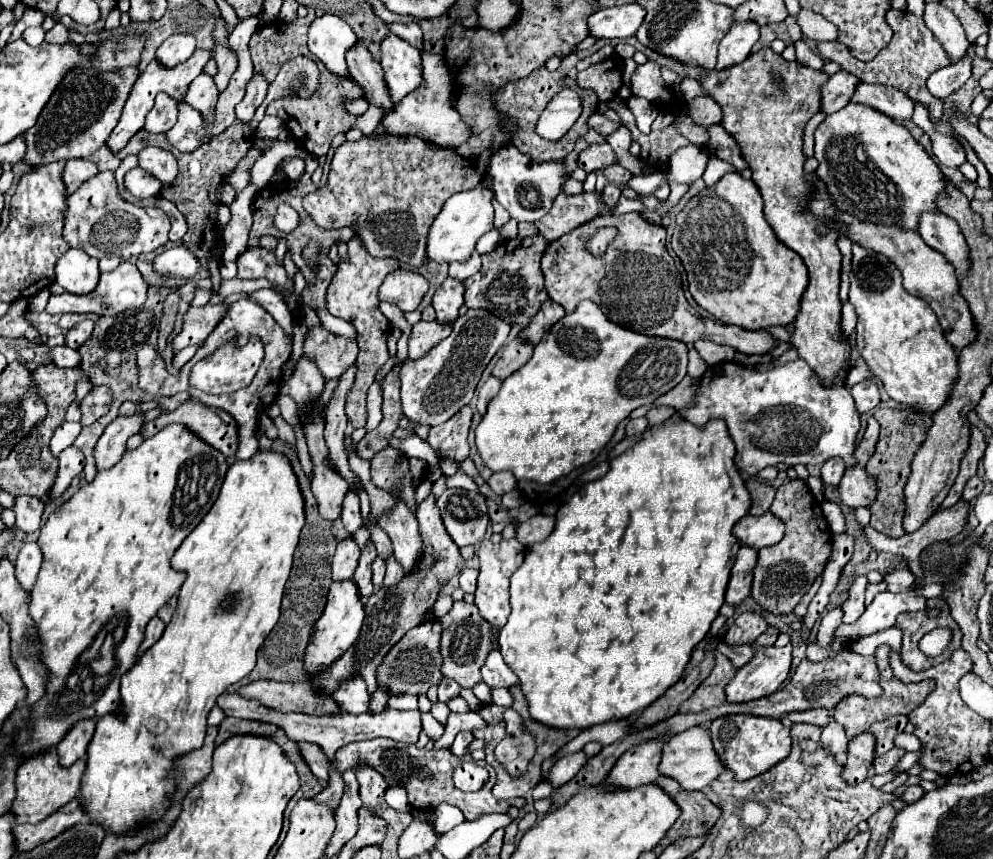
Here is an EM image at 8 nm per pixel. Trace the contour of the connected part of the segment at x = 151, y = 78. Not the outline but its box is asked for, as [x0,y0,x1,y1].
[106,49,210,151]

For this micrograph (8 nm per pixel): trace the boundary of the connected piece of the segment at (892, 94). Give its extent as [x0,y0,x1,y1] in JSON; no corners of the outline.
[852,83,914,121]

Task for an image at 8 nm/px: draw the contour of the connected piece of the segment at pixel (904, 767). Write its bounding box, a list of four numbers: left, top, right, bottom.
[892,746,923,773]

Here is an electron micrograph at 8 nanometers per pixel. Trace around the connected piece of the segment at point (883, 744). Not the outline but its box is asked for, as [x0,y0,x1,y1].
[868,715,908,755]

